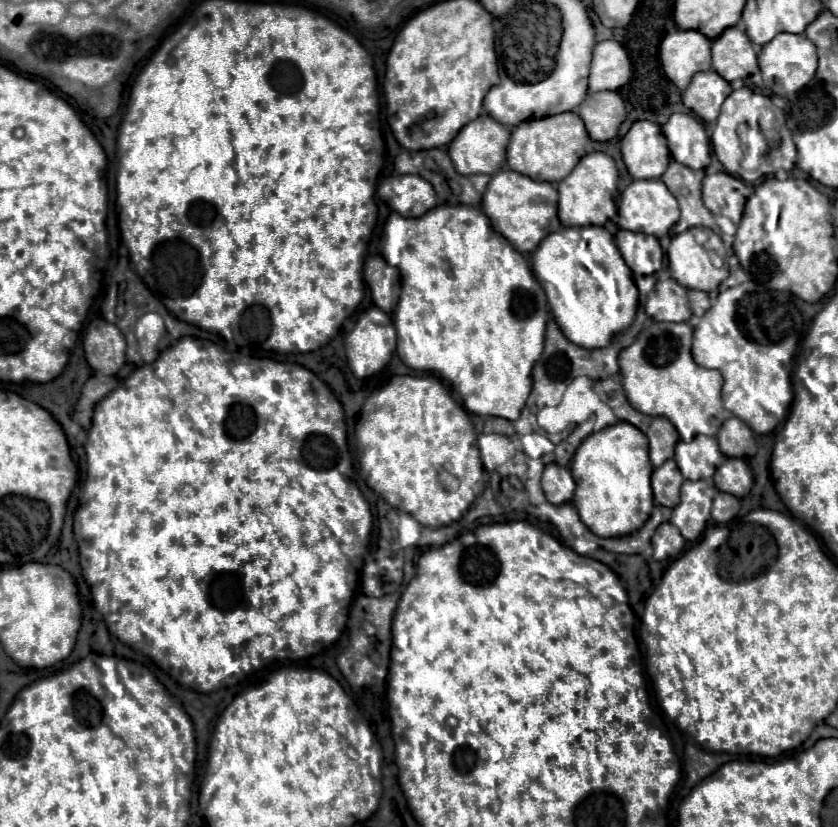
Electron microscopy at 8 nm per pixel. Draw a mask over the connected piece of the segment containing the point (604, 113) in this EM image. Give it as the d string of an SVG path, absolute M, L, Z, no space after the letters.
M596 92L588 94L580 104L578 114L582 116L586 130L592 140L612 140L626 116L624 102L616 92Z

